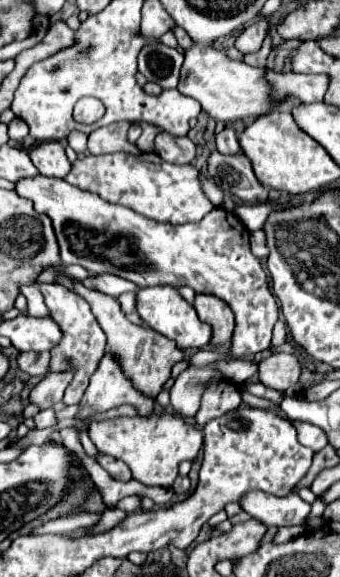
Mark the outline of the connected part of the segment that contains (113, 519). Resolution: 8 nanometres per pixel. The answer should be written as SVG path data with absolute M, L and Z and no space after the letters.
M107 509L101 519L93 525L93 535L95 533L103 533L103 531L111 531L111 527L119 525L119 521L123 521L127 517L127 513L123 513L121 509Z

